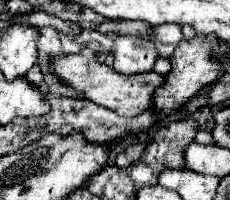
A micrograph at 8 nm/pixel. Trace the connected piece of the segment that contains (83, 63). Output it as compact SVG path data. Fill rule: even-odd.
M84 48L78 54L68 56L56 56L50 60L50 72L54 72L58 78L62 78L64 84L70 84L76 92L82 92L88 100L96 102L98 106L104 106L112 112L118 112L118 116L138 116L146 108L150 108L152 92L158 84L162 84L162 76L156 72L144 72L138 76L122 76L114 72L112 66L100 64L94 50Z

